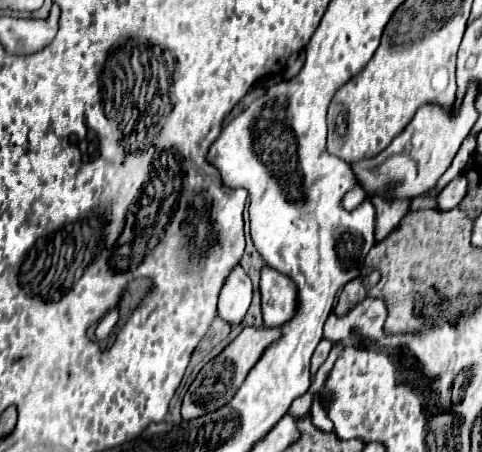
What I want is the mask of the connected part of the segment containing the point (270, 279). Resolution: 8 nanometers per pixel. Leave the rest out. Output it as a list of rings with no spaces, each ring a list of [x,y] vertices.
[[[263,266],[259,288],[261,288],[261,308],[265,326],[281,327],[281,324],[285,324],[293,316],[297,306],[295,284],[277,270]]]

